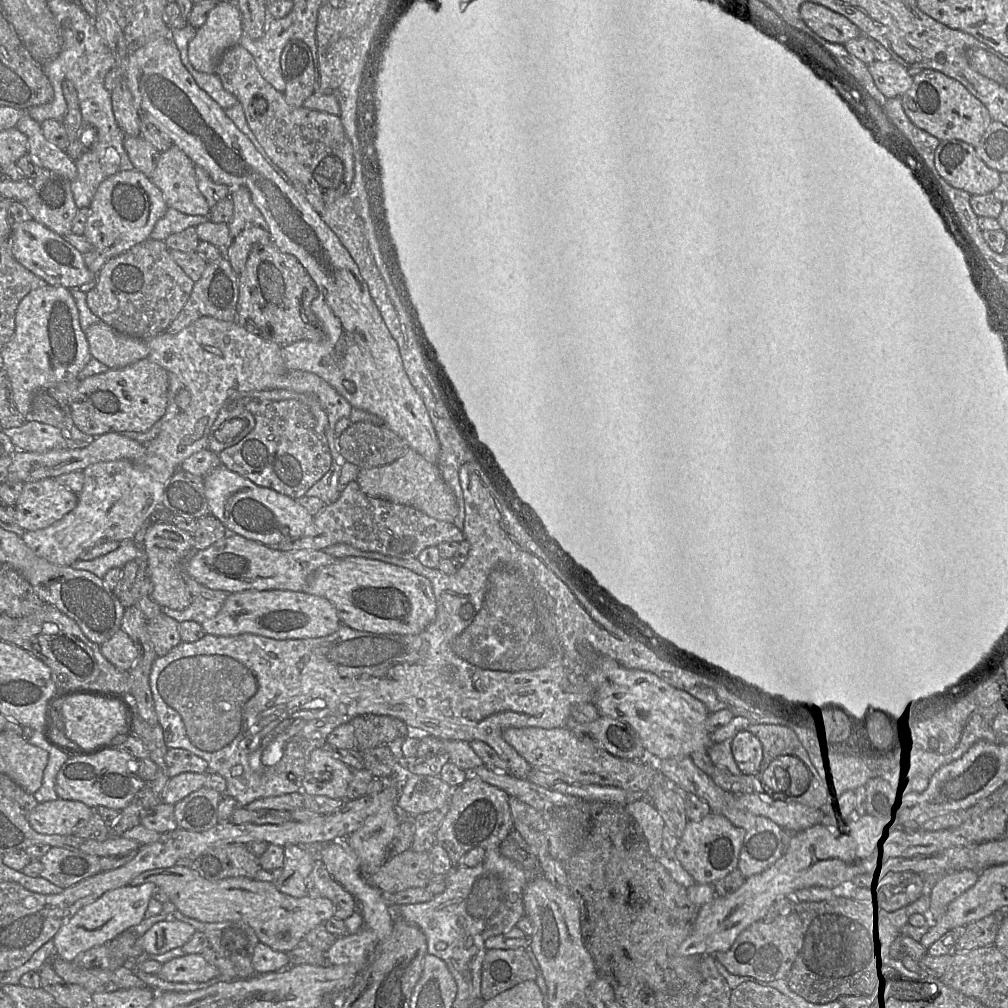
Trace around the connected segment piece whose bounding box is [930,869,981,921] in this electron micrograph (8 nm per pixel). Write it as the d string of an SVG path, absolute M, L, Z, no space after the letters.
M956 870L943 874L931 890L930 910L938 921L952 901L972 887L981 870Z

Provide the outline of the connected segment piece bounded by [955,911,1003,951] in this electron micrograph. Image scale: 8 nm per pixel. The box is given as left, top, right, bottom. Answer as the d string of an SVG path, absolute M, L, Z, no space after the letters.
M998 911L967 925L955 951L968 951L994 944L1002 919L1003 911Z

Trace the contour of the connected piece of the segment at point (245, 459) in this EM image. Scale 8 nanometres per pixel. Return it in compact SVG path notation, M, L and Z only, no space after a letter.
M250 400L245 408L255 418L254 429L237 444L218 454L220 462L229 470L251 480L258 486L271 488L293 499L305 496L306 492L330 469L333 462L328 443L311 411L296 400L262 401Z

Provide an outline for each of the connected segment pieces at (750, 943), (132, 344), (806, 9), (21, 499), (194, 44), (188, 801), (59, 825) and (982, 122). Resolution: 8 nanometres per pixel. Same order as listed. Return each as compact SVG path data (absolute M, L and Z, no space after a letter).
M795 909L773 921L760 920L744 929L732 946L714 955L726 970L742 977L752 977L760 981L786 979L791 966L802 946L802 927Z
M100 321L91 325L85 335L92 357L110 369L120 369L149 356L145 340L118 332Z
M804 2L800 13L804 22L829 42L844 45L862 35L860 29L848 18L822 4Z
M46 478L23 484L14 506L15 524L25 531L44 529L62 519L78 502L78 494Z
M229 1L217 3L189 43L191 64L200 72L215 74L222 54L240 44L242 35L241 14L237 5Z
M202 787L174 805L174 816L178 828L191 832L203 832L219 823L218 803L222 794Z
M58 798L52 801L38 803L28 814L30 826L41 834L75 835L75 832L83 828L90 820L93 808L80 801L64 800Z
M923 69L915 75L912 86L901 99L910 120L940 141L958 139L977 146L992 122L988 109L979 99L957 80L933 69Z

